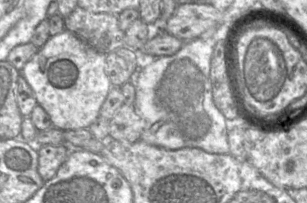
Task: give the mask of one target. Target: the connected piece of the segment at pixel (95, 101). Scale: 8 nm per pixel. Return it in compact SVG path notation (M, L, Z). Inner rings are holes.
M68 30L48 41L21 69L37 103L62 131L88 129L100 116L100 108L112 87L106 72L106 54L96 51Z

